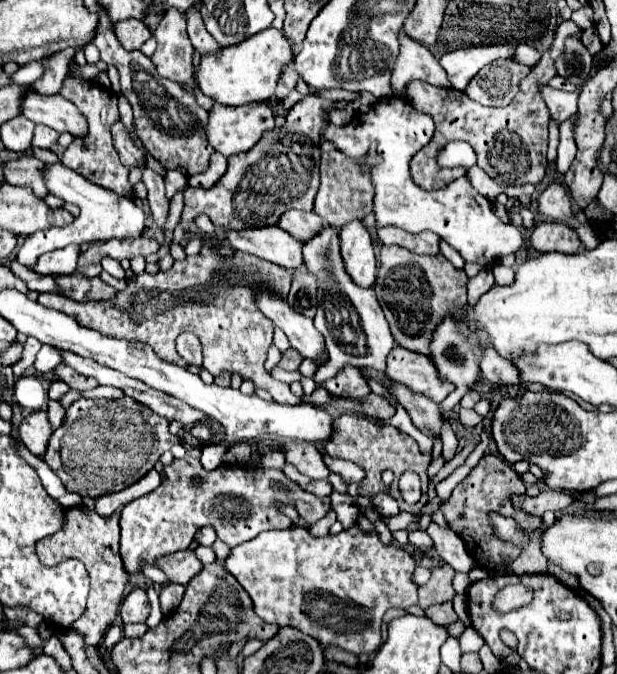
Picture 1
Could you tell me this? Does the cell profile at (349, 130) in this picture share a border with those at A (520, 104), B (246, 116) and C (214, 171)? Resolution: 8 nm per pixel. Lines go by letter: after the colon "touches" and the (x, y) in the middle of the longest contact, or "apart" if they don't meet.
A: touches (425, 146)
B: apart
C: apart

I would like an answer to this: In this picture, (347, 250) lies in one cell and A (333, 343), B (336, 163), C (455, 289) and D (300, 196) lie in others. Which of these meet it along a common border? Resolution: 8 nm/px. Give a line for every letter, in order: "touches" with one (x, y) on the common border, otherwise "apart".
A: touches (344, 267)
B: touches (348, 223)
C: touches (376, 272)
D: apart

